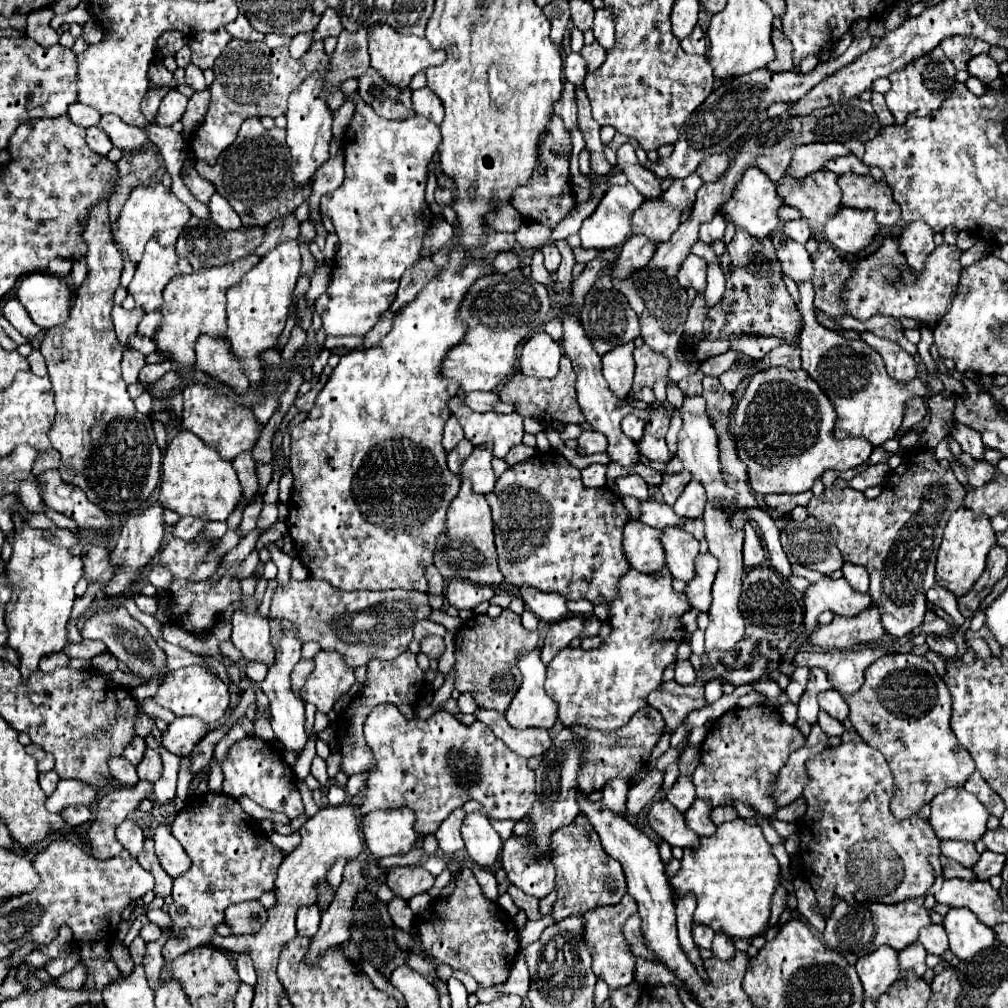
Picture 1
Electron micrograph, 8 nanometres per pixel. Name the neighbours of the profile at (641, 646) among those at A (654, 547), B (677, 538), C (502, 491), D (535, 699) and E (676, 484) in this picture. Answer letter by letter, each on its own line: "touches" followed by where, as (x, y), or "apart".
A: touches (646, 573)
B: touches (670, 571)
C: touches (618, 585)
D: touches (548, 693)
E: apart

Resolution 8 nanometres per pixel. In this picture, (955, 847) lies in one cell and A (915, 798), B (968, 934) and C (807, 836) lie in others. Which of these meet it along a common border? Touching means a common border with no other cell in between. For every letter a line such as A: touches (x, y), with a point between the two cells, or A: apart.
A: apart
B: apart
C: touches (940, 848)

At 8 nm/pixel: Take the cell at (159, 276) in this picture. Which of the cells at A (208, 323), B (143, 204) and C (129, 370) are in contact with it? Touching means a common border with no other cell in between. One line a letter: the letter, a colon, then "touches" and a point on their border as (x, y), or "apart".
A: touches (169, 281)
B: touches (158, 243)
C: apart

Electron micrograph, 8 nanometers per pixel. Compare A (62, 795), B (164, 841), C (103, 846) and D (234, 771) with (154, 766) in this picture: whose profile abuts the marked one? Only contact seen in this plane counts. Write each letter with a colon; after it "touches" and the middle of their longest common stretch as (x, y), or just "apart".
A: apart
B: apart
C: touches (147, 779)
D: apart

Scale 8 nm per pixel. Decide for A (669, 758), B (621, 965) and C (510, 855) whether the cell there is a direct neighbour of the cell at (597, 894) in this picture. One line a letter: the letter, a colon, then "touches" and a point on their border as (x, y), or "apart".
A: apart
B: touches (606, 905)
C: touches (554, 869)

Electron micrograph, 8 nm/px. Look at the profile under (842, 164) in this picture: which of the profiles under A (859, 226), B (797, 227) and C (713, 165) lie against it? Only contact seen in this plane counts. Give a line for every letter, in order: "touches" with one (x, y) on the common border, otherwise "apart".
A: apart
B: apart
C: apart

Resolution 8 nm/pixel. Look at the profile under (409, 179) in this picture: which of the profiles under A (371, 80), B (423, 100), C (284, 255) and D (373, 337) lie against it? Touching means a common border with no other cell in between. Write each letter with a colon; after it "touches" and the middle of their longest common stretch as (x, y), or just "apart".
A: touches (381, 115)
B: touches (428, 118)
C: apart
D: touches (374, 324)

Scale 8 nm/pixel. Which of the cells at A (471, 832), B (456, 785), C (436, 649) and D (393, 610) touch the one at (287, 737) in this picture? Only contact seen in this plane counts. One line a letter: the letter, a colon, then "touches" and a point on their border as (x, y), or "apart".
A: apart
B: apart
C: apart
D: touches (289, 622)

